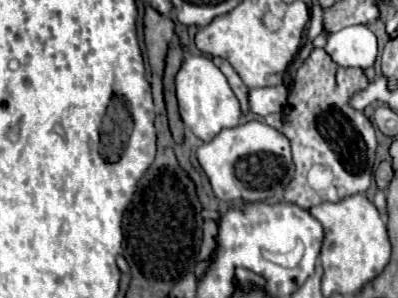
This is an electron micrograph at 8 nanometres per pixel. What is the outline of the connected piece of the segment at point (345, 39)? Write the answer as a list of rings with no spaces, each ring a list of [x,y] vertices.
[[[347,26],[327,38],[325,52],[339,64],[351,68],[369,68],[377,58],[377,38],[367,26]]]

